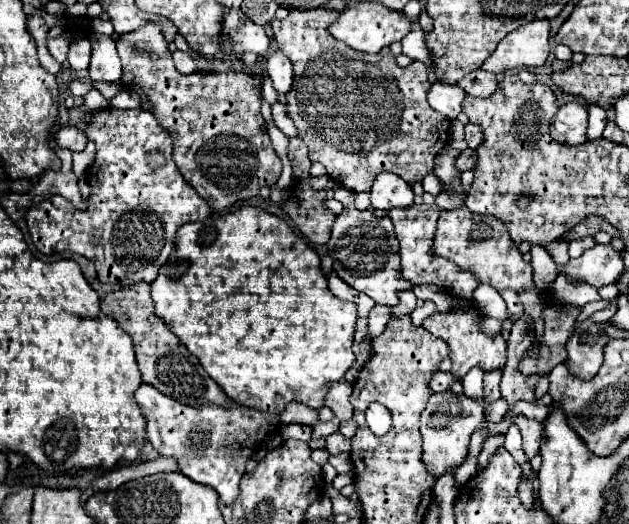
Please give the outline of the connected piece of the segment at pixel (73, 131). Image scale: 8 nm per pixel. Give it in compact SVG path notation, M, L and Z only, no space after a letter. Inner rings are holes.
M64 125L64 127L60 127L60 129L56 131L54 139L56 139L56 143L58 143L60 147L66 147L66 149L70 149L70 151L82 151L82 149L86 147L86 143L88 143L84 131L78 129L78 127L74 127L74 125Z

